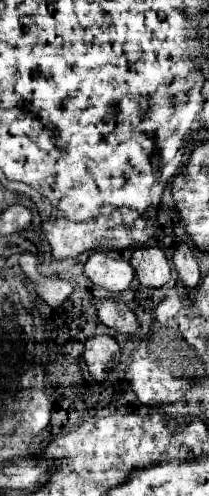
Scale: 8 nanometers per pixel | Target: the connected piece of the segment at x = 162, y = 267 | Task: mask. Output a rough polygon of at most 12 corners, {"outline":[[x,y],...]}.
{"outline":[[138,247],[132,253],[140,283],[162,287],[170,281],[166,251]]}

